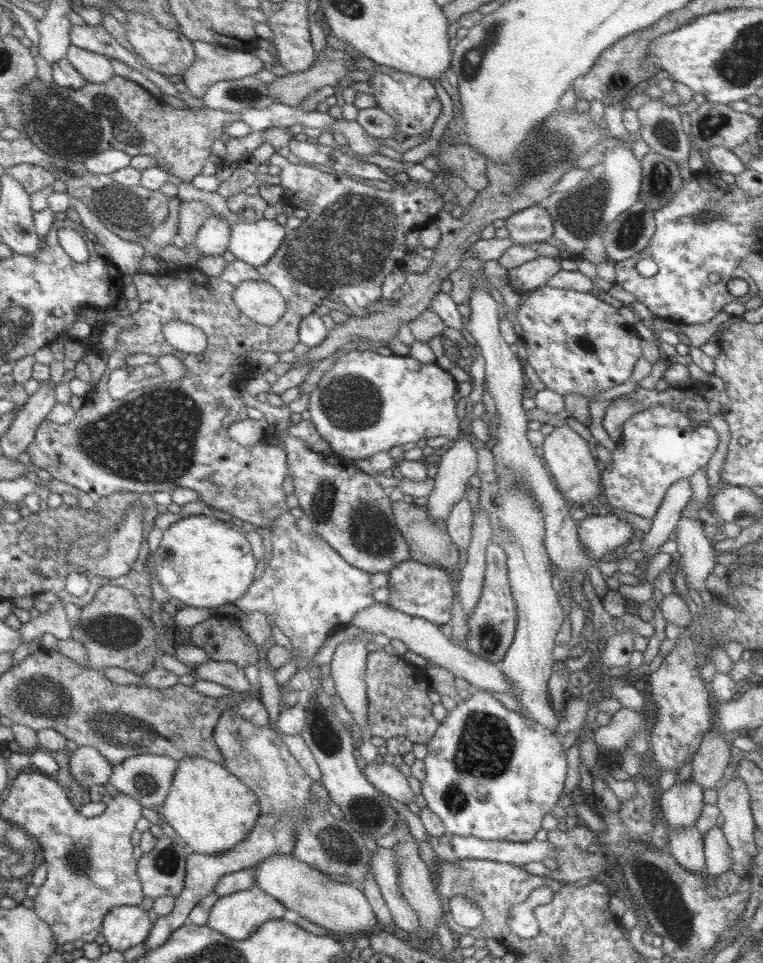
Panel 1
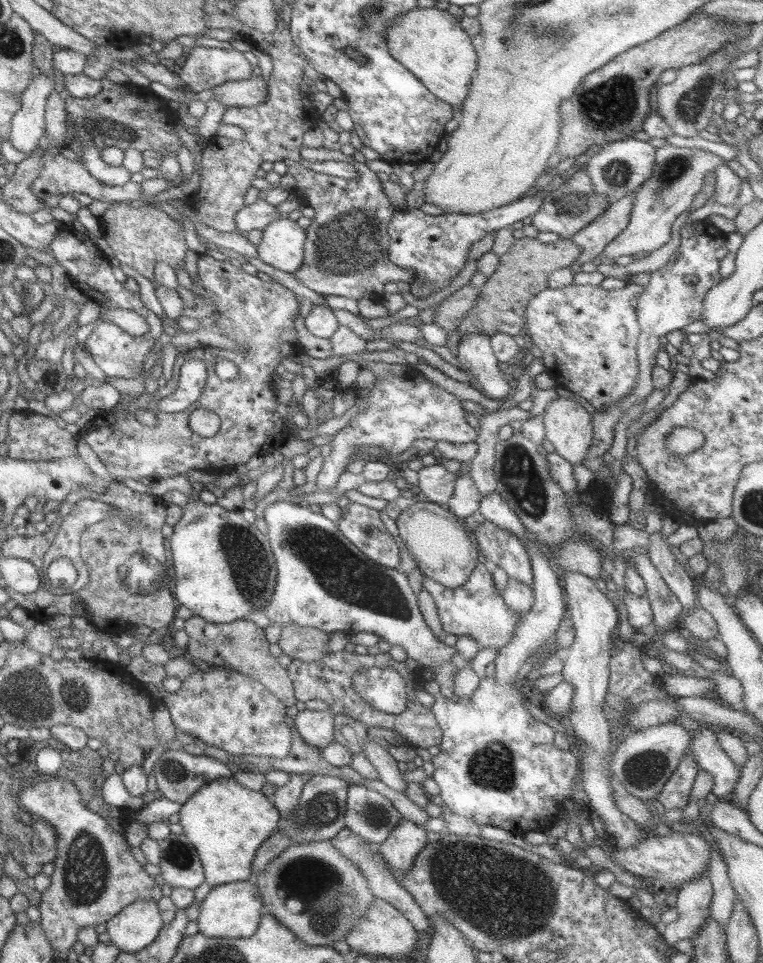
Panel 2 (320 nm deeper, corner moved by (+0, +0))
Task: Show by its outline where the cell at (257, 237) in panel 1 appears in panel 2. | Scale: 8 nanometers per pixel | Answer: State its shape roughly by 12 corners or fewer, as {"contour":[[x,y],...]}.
{"contour":[[284,216],[269,223],[259,260],[286,273],[303,260],[305,231]]}

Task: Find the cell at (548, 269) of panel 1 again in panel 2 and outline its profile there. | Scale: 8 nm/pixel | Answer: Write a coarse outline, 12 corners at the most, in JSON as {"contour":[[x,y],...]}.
{"contour":[[635,191],[609,204],[567,239],[574,260],[595,259],[627,227]]}

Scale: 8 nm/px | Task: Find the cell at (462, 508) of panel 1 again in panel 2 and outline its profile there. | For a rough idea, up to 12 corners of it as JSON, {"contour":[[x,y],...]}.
{"contour":[[457,475],[444,505],[459,520],[471,516],[480,501],[469,475]]}

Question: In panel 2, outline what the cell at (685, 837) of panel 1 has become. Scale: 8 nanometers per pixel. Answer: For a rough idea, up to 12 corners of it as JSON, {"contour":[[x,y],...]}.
{"contour":[[705,870],[677,888],[677,918],[655,926],[669,945],[693,938],[710,918]]}

